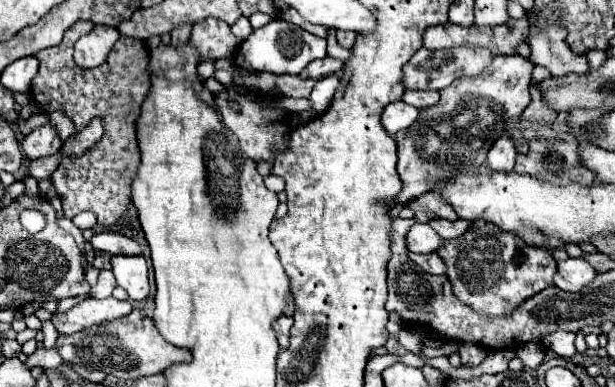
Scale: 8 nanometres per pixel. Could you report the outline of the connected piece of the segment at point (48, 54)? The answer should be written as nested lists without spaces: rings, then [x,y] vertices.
[[[79,20],[65,32],[61,44],[37,54],[39,72],[31,80],[29,96],[43,106],[43,114],[63,112],[73,120],[77,132],[89,126],[93,118],[101,118],[105,138],[81,156],[67,156],[51,180],[63,202],[65,218],[89,210],[97,216],[97,224],[113,226],[131,204],[131,182],[139,166],[135,120],[139,116],[139,106],[149,92],[149,50],[143,40],[121,36],[101,66],[85,70],[73,62],[73,44],[81,34],[85,34],[85,22]]]

